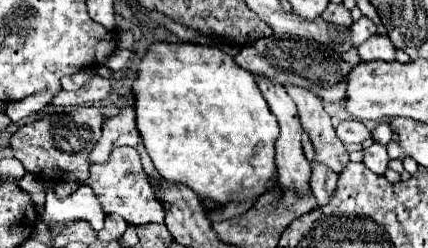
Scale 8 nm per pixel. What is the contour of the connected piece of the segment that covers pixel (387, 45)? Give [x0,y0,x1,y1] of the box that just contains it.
[357,34,395,62]

